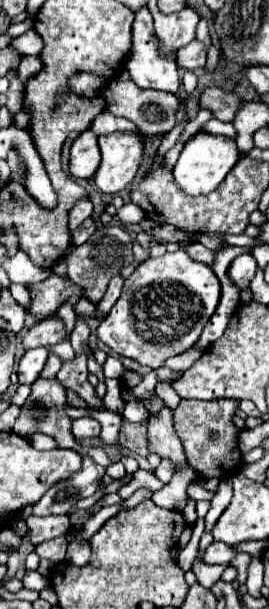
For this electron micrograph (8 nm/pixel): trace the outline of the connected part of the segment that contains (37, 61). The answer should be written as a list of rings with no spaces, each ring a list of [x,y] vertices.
[[[23,57],[23,61],[21,61],[21,65],[19,65],[19,79],[21,79],[21,83],[23,83],[23,87],[27,85],[27,81],[33,77],[33,75],[37,75],[39,71],[41,71],[41,67],[43,67],[43,63],[41,63],[41,57]]]

